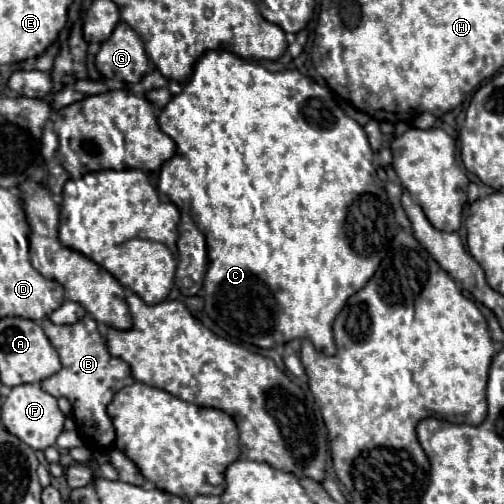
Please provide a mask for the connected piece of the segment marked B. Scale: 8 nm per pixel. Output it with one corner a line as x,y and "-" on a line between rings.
84,317
74,325
54,325
50,319
42,321
42,329
54,349
60,355
62,369
52,377
46,377
40,387
48,391
52,397
66,397
72,403
72,415
76,421
76,429
90,449
106,449
114,443
114,427
106,413
106,405
112,401
114,393
122,387
135,382
128,363
116,359
106,349
106,339
102,331
98,331
98,323
92,317

